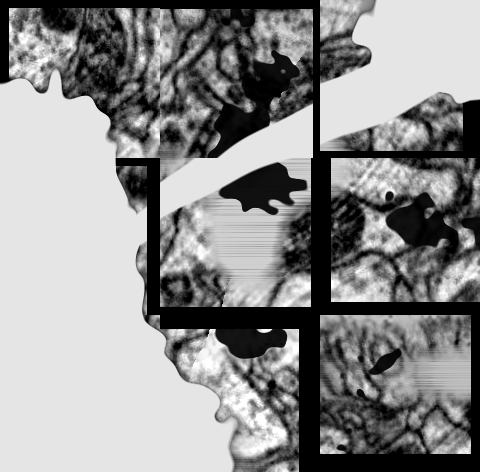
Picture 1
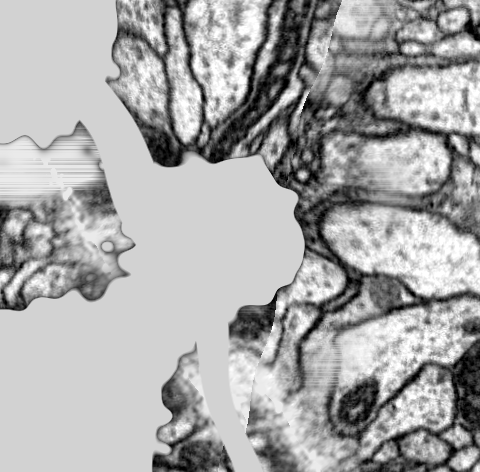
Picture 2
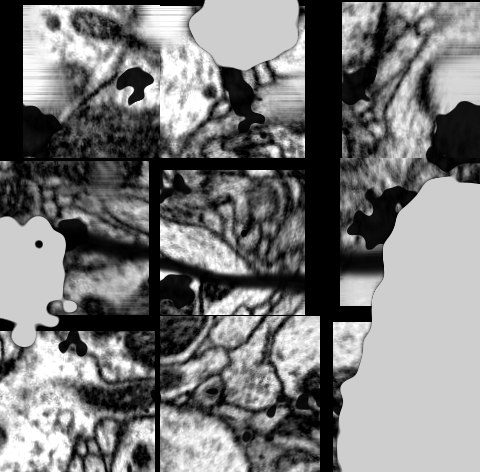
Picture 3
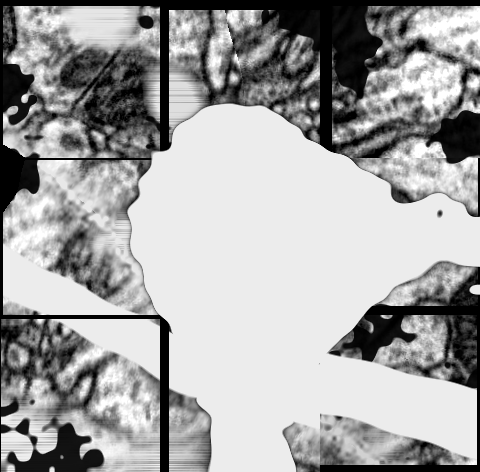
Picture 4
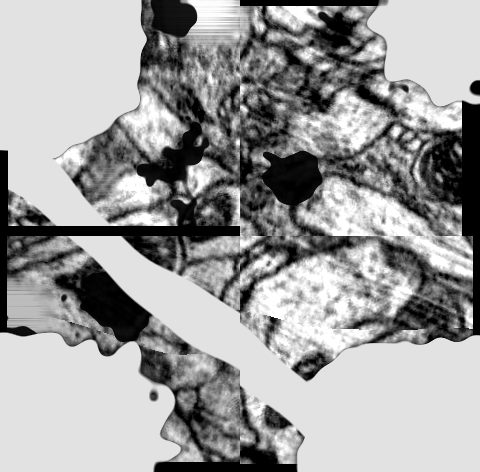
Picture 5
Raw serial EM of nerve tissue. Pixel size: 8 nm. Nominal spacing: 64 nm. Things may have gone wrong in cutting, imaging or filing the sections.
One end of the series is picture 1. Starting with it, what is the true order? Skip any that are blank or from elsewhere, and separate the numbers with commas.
1, 2, 4, 5, 3

